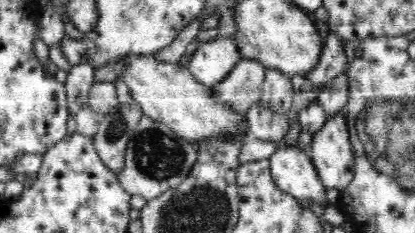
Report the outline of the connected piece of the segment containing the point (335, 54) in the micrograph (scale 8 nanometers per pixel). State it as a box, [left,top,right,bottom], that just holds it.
[304,30,347,89]

